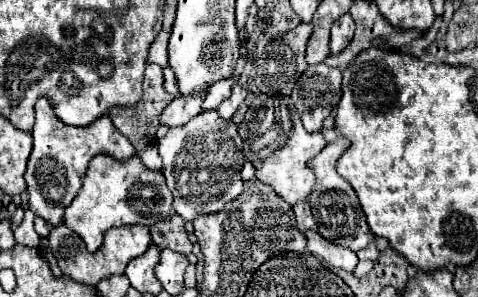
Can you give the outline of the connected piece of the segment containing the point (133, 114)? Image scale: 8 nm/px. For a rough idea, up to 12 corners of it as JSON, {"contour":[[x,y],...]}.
{"contour":[[148,63],[144,97],[108,111],[136,151],[154,143],[170,103],[162,69]]}

